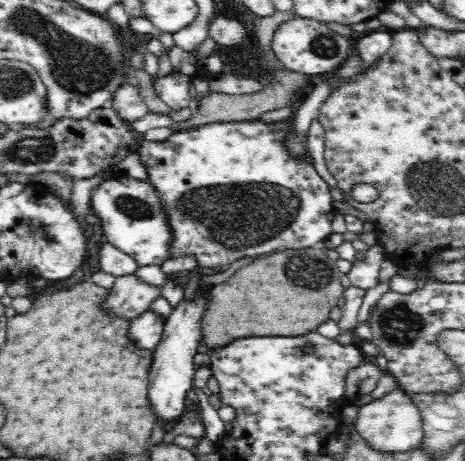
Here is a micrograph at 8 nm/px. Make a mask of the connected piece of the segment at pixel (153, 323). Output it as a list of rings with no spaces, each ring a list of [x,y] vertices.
[[[150,310],[142,313],[130,323],[130,341],[138,349],[153,351],[160,343],[165,322]]]

